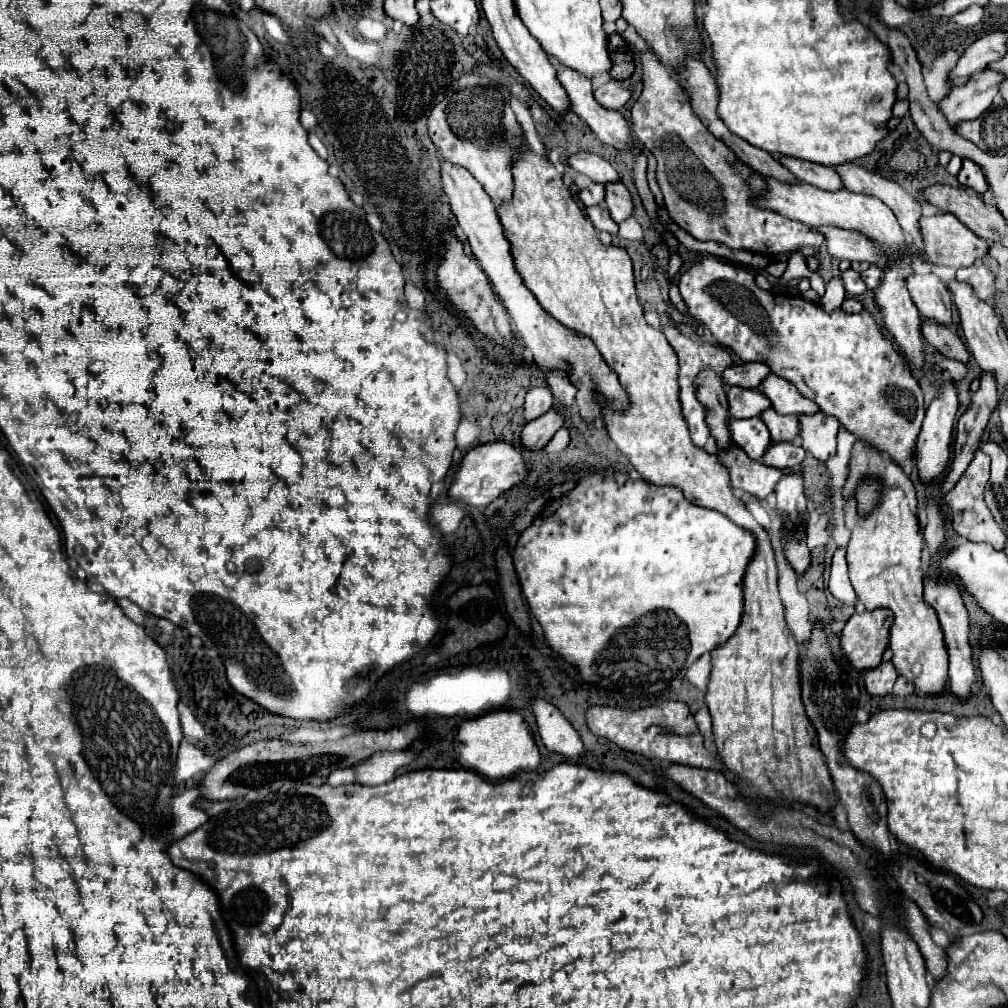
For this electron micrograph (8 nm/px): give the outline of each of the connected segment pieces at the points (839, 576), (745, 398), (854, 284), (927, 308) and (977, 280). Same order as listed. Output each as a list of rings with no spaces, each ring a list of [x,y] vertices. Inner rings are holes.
[[[837,549],[831,563],[831,575],[829,575],[829,591],[833,597],[837,597],[845,605],[855,605],[855,589],[847,575],[847,559],[845,549]]]
[[[729,387],[727,401],[729,401],[729,415],[737,417],[737,419],[757,417],[759,413],[763,413],[765,409],[771,407],[769,399],[761,393],[761,389]]]
[[[847,269],[843,271],[843,283],[845,283],[845,291],[851,295],[851,297],[859,297],[865,293],[865,283],[861,281],[861,275],[853,269]]]
[[[933,273],[907,277],[907,289],[919,313],[941,325],[951,325],[951,293]]]
[[[987,265],[959,269],[955,279],[963,281],[963,283],[969,283],[973,287],[973,293],[979,299],[987,299],[991,293],[995,293],[995,287],[993,287],[995,285],[995,277],[993,277],[993,273],[989,271]]]

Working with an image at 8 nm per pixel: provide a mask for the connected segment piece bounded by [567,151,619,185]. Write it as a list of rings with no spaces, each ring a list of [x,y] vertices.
[[[579,151],[575,155],[569,155],[569,165],[577,171],[577,173],[583,173],[587,175],[591,181],[595,183],[609,183],[609,181],[619,181],[619,175],[617,171],[611,167],[611,163],[607,163],[605,159],[593,155],[593,153],[587,153],[587,151]]]

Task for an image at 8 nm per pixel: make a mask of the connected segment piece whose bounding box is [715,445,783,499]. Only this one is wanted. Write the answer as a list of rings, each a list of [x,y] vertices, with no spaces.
[[[729,445],[729,449],[715,447],[715,453],[721,465],[727,467],[731,485],[755,495],[757,499],[765,499],[767,495],[771,495],[773,487],[783,477],[783,471],[749,459],[747,453],[741,451],[737,445]]]

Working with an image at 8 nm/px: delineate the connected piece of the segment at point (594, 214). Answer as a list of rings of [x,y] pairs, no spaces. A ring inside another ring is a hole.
[[[593,205],[593,207],[587,207],[585,211],[587,211],[587,215],[591,217],[595,229],[607,231],[607,233],[611,233],[611,235],[617,235],[617,223],[611,219],[611,215],[609,215],[609,211],[607,211],[605,207]]]

